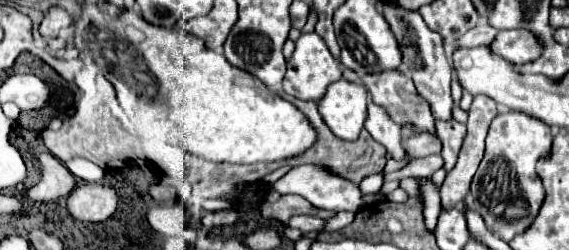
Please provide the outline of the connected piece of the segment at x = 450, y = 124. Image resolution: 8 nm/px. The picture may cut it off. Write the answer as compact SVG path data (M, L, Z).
M435 121L435 133L443 143L443 151L441 151L441 155L445 159L443 169L449 169L451 165L455 165L459 147L465 137L465 125L461 125L457 121Z

